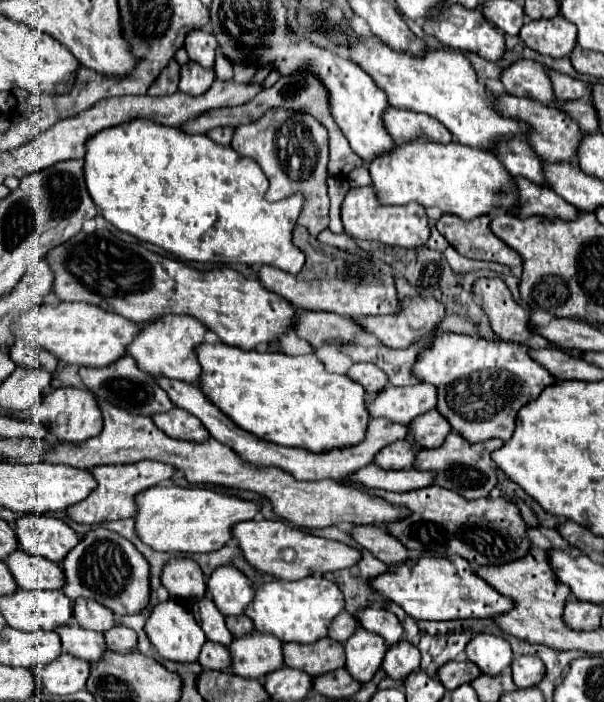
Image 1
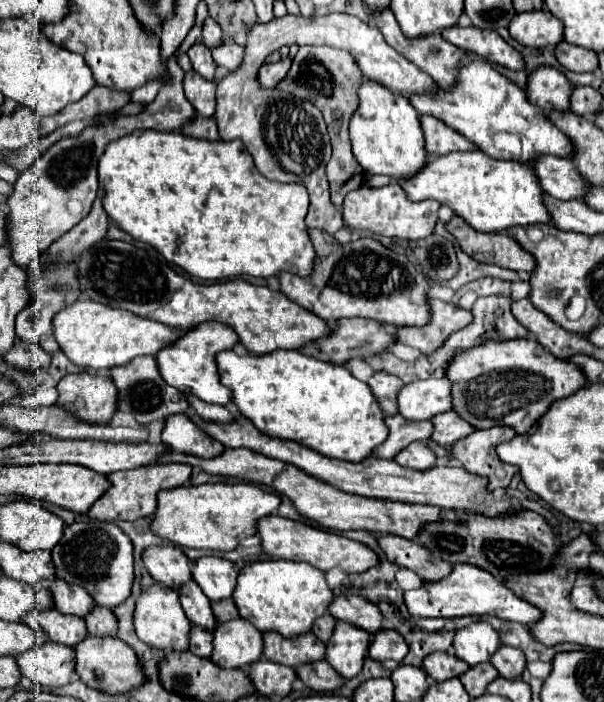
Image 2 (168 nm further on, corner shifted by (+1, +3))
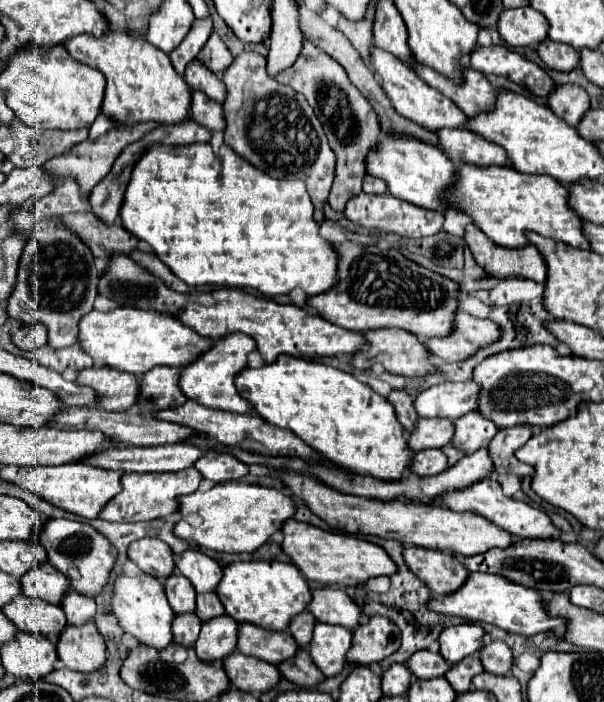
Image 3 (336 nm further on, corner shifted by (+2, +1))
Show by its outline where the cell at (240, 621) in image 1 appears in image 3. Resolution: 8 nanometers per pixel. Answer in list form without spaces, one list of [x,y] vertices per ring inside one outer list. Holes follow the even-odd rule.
[[[202,593],[196,597],[196,615],[202,621],[210,621],[214,617],[224,615],[224,605],[220,603],[216,593]]]

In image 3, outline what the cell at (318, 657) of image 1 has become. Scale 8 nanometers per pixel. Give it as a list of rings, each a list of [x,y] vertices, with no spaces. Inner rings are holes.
[[[244,623],[238,631],[238,651],[280,665],[292,659],[300,651],[300,645],[292,639],[290,631],[264,631],[262,627]]]

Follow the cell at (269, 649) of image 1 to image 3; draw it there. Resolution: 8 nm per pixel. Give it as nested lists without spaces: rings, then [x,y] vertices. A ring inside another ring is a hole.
[[[222,615],[202,625],[194,649],[198,657],[208,663],[222,661],[224,657],[236,651],[236,639],[238,639],[238,623],[232,617]]]

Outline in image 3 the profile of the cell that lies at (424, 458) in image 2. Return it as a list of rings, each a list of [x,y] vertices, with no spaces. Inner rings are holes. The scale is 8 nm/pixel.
[[[424,449],[420,453],[414,453],[412,461],[410,461],[410,471],[420,477],[436,475],[436,473],[444,471],[446,467],[448,467],[446,455],[440,449]]]

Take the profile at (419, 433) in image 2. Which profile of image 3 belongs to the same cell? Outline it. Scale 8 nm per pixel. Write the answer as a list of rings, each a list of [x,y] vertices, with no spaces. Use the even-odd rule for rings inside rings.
[[[420,419],[408,437],[412,451],[422,451],[430,447],[444,447],[454,435],[454,425],[450,419]]]

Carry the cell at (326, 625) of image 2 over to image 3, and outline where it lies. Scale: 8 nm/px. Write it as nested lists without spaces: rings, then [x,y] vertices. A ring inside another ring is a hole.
[[[304,611],[300,615],[296,615],[290,623],[290,633],[294,635],[294,639],[298,641],[298,645],[304,649],[308,647],[308,643],[312,641],[312,627],[316,625],[316,617],[310,611]]]

